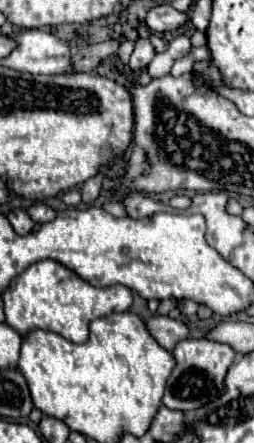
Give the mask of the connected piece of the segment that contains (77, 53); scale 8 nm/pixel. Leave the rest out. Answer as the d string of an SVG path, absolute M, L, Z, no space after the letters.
M132 29L119 39L112 39L99 44L73 46L72 65L76 71L91 72L97 69L102 59L114 56L122 42L136 38L138 38L138 33Z

